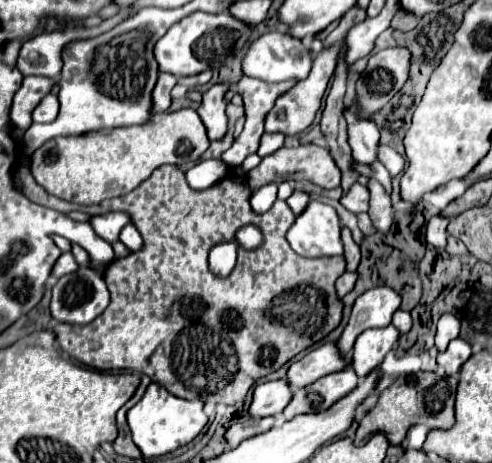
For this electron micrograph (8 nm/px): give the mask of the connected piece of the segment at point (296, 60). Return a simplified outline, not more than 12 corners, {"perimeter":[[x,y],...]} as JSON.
{"perimeter":[[288,32],[250,42],[242,70],[276,84],[304,80],[312,52]]}

